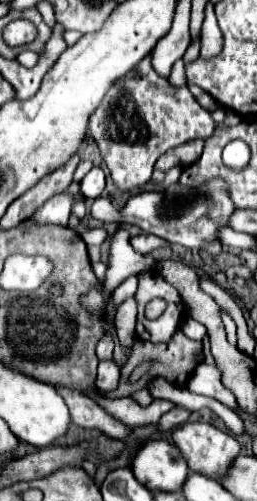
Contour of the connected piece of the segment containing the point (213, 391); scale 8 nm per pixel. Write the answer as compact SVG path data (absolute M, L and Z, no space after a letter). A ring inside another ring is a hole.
M207 363L199 365L193 373L193 377L187 381L187 389L191 393L213 397L219 403L223 403L225 407L233 409L233 411L239 409L233 393L229 393L229 389L225 389L225 385L221 383L221 373L215 365L207 365Z

